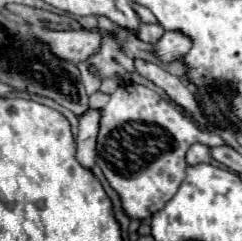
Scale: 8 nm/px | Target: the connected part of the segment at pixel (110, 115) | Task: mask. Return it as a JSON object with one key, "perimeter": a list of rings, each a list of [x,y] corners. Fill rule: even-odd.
{"perimeter":[[[121,83],[101,109],[101,123],[97,135],[97,165],[107,183],[117,191],[121,207],[131,219],[147,219],[177,193],[185,179],[185,153],[193,143],[207,143],[207,147],[223,145],[223,139],[213,133],[199,131],[187,121],[171,103],[149,87],[135,83]]]}

